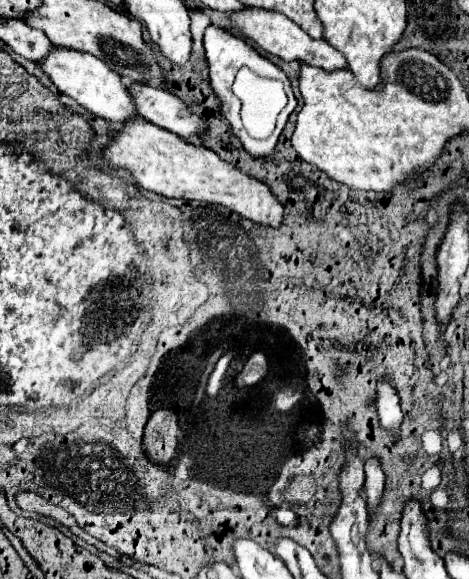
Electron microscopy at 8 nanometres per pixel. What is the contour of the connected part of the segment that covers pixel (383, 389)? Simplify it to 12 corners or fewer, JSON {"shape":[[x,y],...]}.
{"shape":[[386,380],[378,382],[378,416],[388,432],[402,424],[400,398]]}

